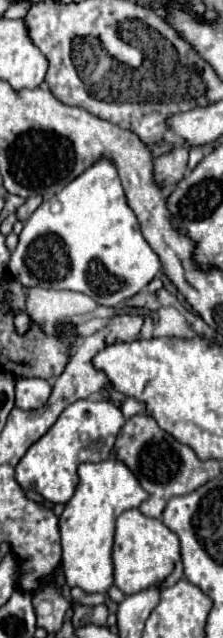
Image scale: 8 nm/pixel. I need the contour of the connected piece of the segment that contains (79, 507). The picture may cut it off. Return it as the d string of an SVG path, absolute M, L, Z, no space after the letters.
M111 456L109 460L97 464L79 466L79 486L73 498L65 504L65 510L59 518L61 546L63 546L63 574L67 586L79 586L85 592L107 592L113 584L113 564L111 548L115 534L115 520L121 512L129 508L139 508L149 494L139 486L139 480L131 470Z

